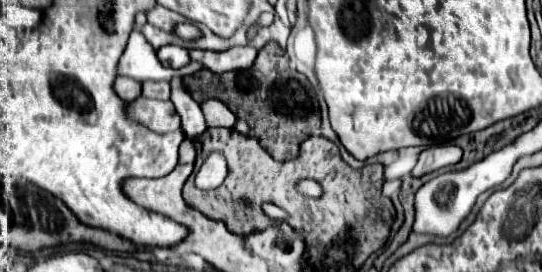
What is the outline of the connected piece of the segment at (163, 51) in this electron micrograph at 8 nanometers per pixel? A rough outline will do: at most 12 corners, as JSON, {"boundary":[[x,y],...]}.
{"boundary":[[164,45],[156,55],[164,67],[180,69],[190,61],[188,51]]}

